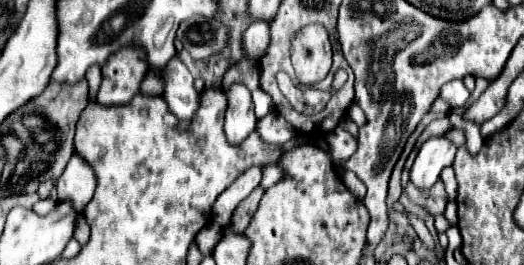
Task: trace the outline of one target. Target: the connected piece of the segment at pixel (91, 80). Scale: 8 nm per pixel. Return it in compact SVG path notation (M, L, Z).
M90 65L88 71L86 71L86 79L88 79L88 85L90 85L90 97L94 99L94 93L98 91L98 85L100 85L100 67Z

